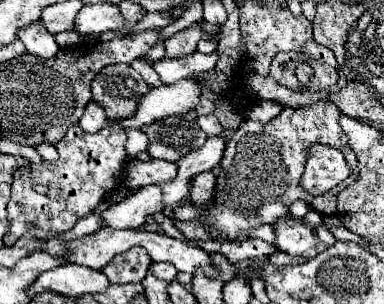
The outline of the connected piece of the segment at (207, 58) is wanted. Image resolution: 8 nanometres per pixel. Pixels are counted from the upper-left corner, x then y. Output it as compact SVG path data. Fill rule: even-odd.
M214 50L212 54L202 54L202 52L194 52L190 56L184 58L162 58L154 62L154 70L158 72L158 76L162 78L164 84L174 84L182 78L190 78L198 72L208 72L216 66L218 62L218 50Z

